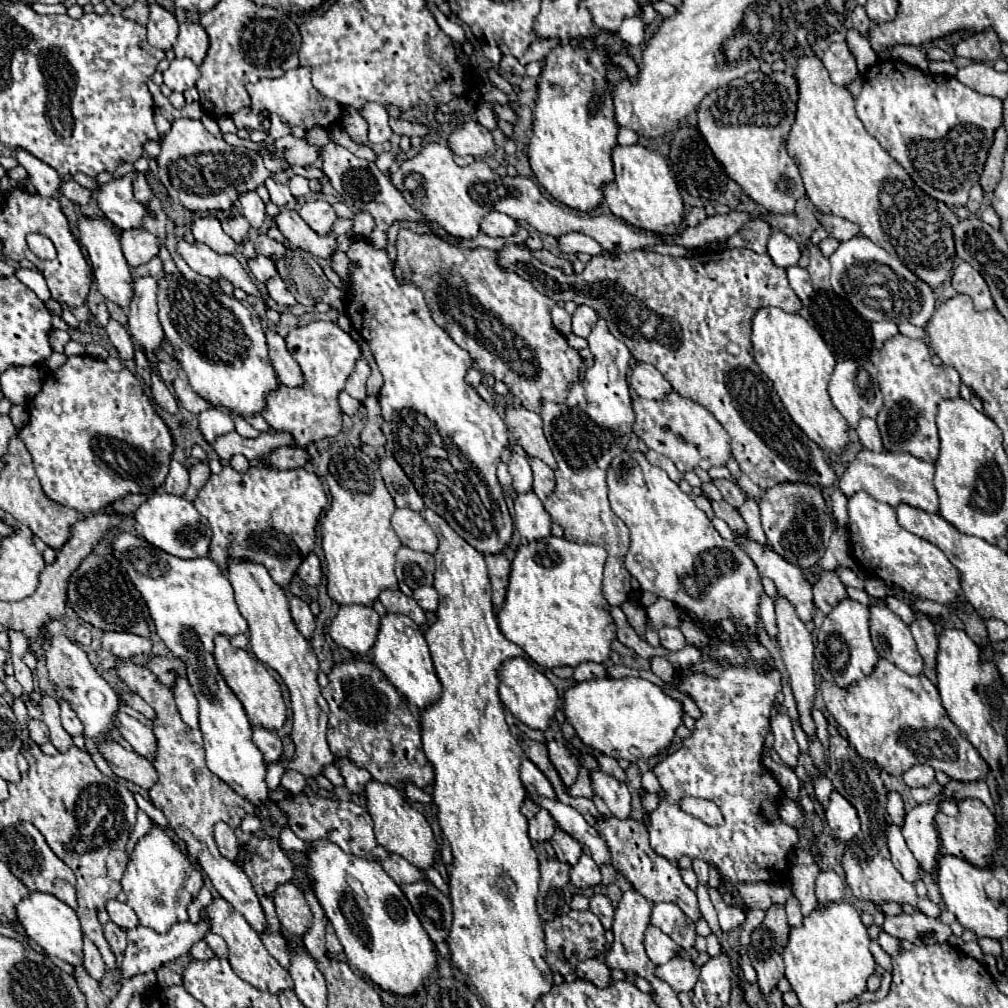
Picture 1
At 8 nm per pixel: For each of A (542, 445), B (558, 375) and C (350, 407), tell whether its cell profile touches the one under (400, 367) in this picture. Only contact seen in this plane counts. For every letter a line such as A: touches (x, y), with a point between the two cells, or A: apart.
A: touches (508, 430)
B: touches (431, 313)
C: apart

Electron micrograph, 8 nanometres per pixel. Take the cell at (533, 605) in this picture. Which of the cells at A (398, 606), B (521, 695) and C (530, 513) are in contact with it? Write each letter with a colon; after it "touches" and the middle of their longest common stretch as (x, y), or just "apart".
A: apart
B: touches (533, 663)
C: touches (539, 539)

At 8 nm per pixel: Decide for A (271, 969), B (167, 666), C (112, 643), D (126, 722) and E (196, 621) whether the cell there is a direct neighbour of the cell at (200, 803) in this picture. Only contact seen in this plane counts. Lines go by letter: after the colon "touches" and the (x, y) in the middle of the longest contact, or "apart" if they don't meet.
A: touches (240, 913)
B: touches (156, 676)
C: touches (129, 659)
D: touches (155, 742)
E: touches (214, 772)

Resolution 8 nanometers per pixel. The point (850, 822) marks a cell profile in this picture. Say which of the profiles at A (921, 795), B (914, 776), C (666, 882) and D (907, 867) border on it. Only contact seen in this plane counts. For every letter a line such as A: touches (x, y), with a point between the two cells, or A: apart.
A: apart
B: apart
C: apart
D: apart

